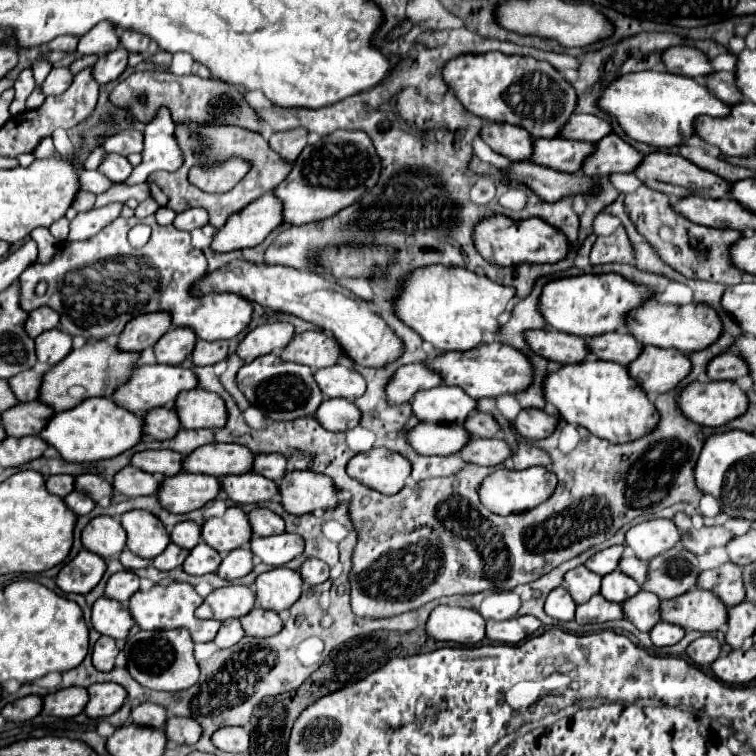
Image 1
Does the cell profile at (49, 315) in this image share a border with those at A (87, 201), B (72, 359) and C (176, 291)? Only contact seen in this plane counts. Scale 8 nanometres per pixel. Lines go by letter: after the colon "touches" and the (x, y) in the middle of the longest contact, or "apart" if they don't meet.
A: apart
B: apart
C: touches (51, 309)

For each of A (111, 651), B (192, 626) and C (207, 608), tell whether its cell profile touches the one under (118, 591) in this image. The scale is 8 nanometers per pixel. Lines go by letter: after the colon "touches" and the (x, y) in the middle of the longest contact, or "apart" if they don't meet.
A: apart
B: touches (131, 596)
C: apart

